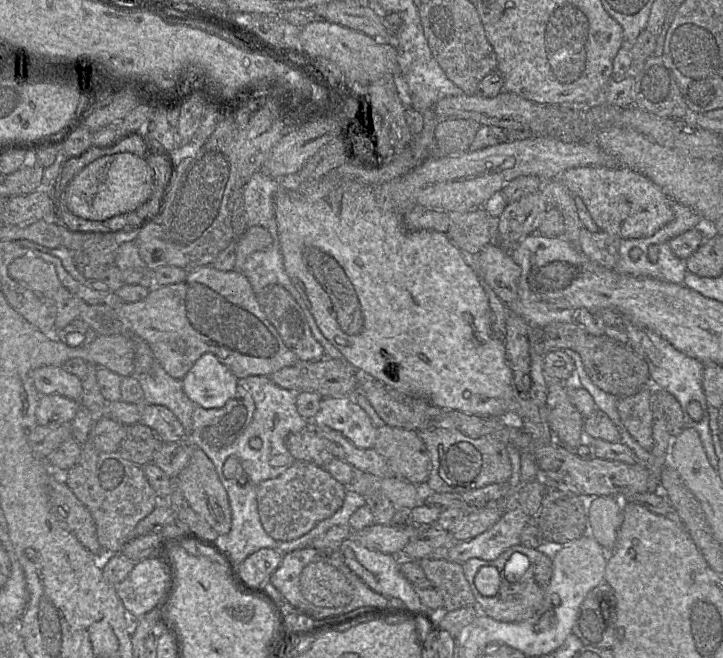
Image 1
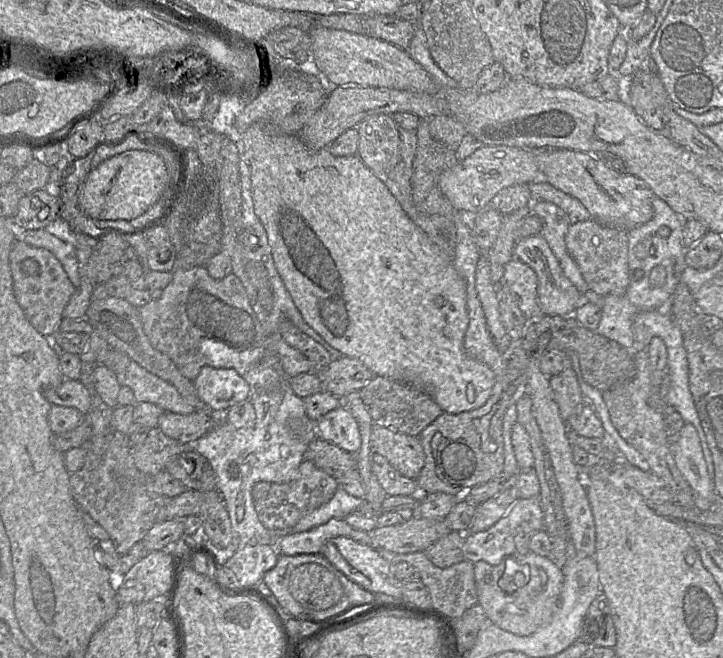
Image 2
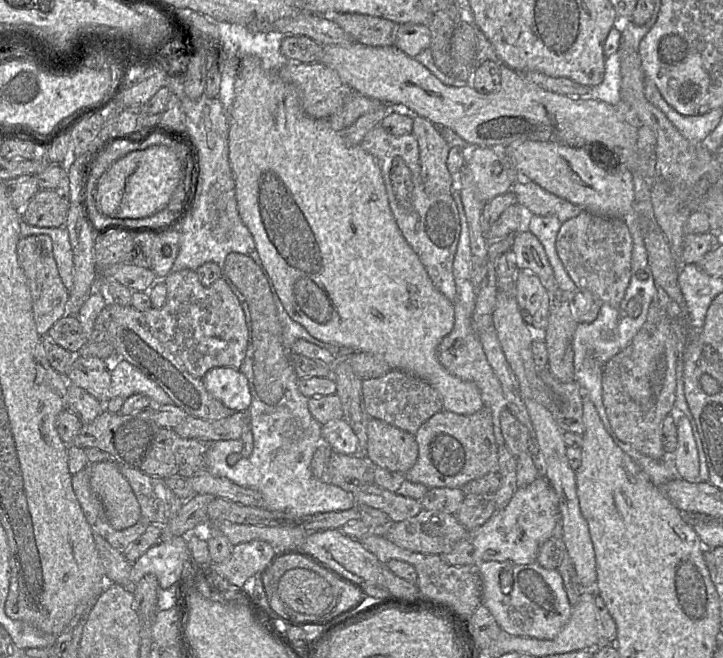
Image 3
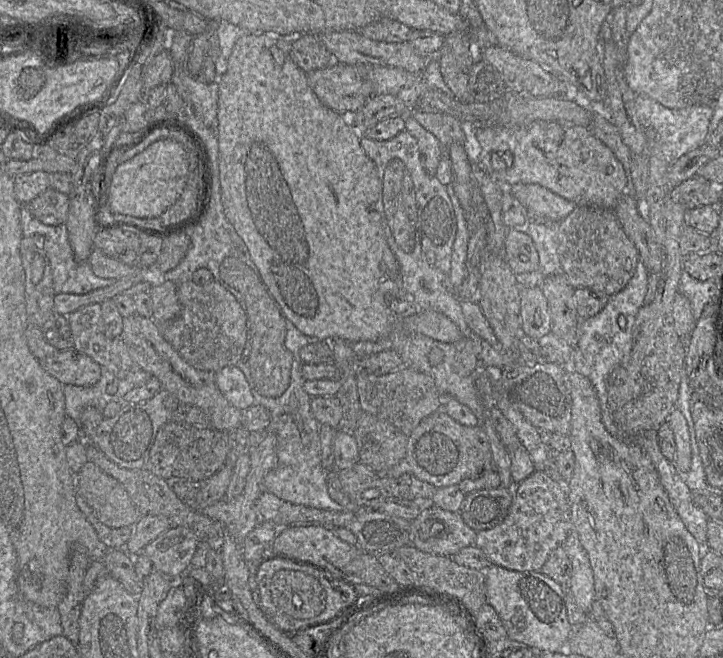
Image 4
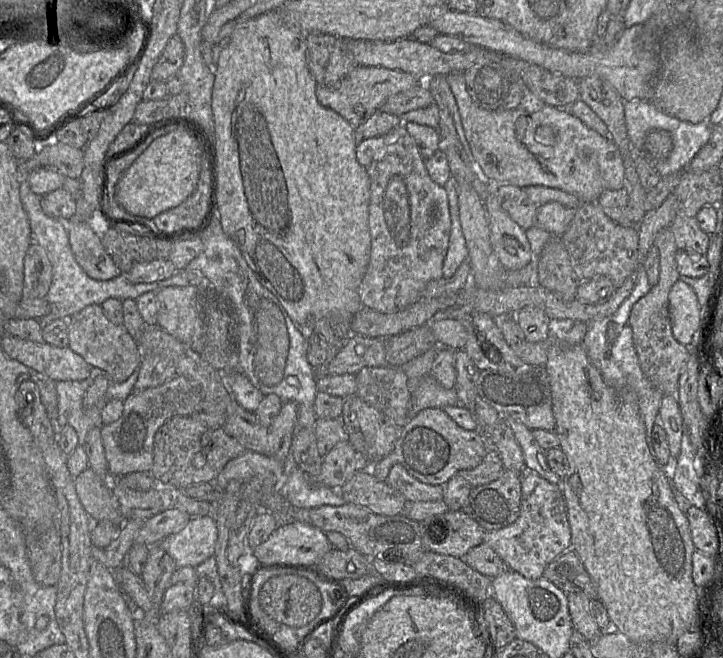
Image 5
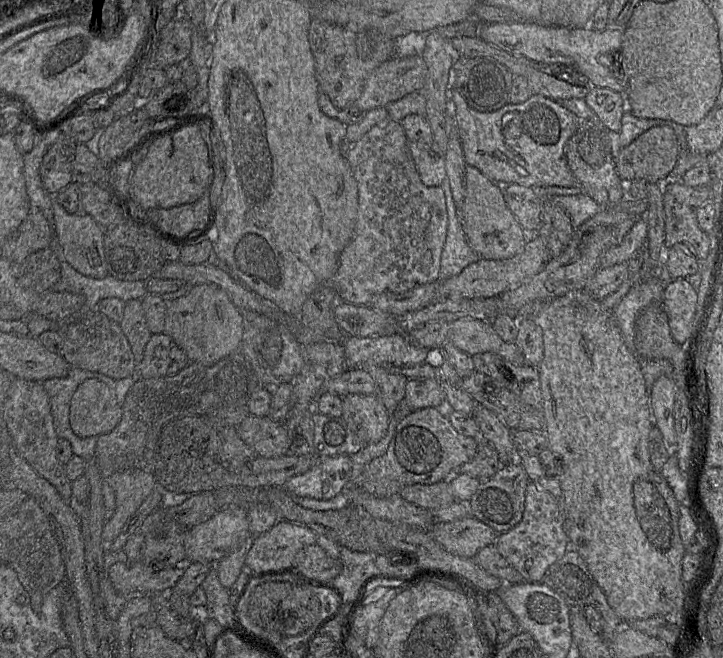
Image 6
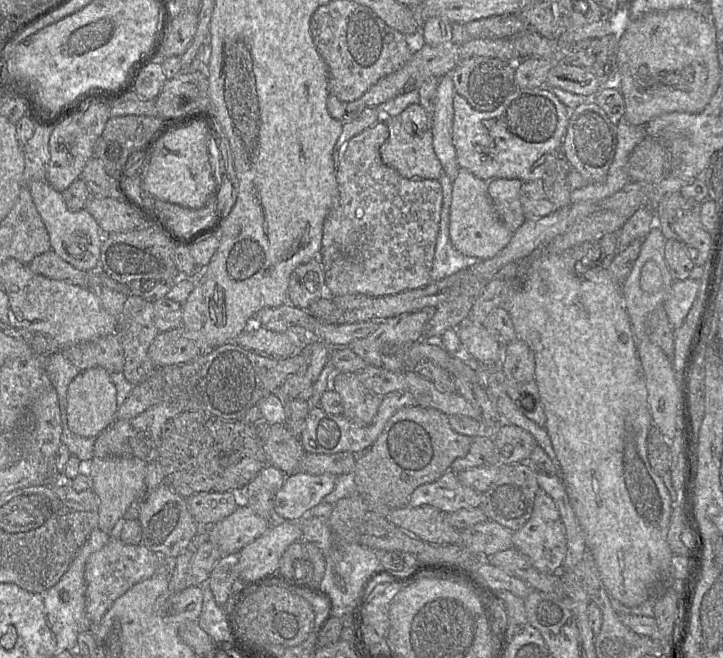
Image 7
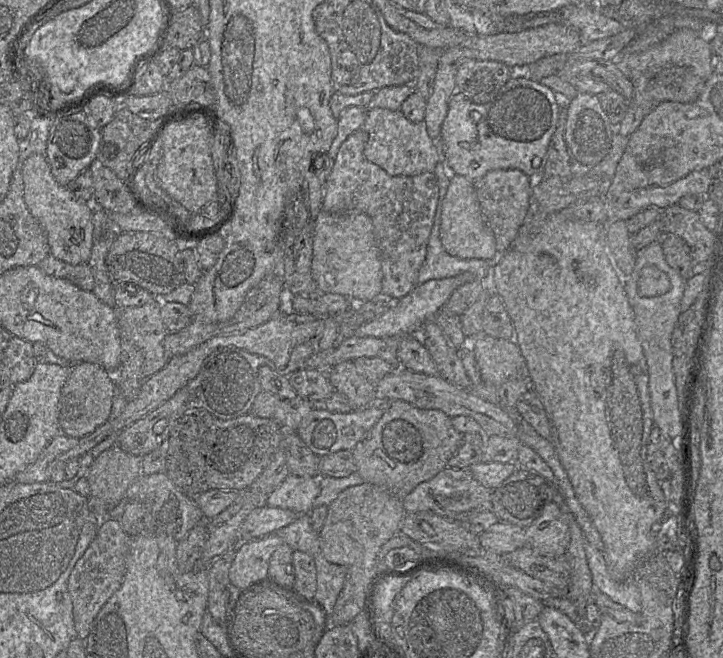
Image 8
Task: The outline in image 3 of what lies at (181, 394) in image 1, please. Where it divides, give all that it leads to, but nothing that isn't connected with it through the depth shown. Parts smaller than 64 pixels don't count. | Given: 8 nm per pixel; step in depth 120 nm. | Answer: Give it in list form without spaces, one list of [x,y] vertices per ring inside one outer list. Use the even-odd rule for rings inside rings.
[[[113,353],[106,361],[111,374],[111,385],[108,391],[108,399],[121,397],[126,399],[134,394],[143,394],[153,404],[172,404],[172,400],[164,390],[154,381],[146,377],[137,367],[125,360],[113,362],[118,355]]]

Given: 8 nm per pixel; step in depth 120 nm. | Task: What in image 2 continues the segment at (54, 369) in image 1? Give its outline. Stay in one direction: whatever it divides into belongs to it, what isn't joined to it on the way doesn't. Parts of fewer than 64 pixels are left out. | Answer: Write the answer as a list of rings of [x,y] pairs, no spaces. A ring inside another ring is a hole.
[[[64,379],[60,386],[46,389],[45,397],[52,405],[74,407],[84,416],[91,406],[91,393],[79,379]]]

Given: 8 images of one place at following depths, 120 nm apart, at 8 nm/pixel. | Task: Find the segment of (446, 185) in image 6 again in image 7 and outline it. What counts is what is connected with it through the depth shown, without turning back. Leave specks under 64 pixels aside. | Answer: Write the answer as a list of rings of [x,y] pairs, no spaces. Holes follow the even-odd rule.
[[[442,172],[439,181],[442,187],[442,208],[434,259],[430,272],[431,282],[440,281],[462,269],[468,269],[481,262],[481,259],[466,256],[453,246],[449,236],[452,181],[444,172]]]

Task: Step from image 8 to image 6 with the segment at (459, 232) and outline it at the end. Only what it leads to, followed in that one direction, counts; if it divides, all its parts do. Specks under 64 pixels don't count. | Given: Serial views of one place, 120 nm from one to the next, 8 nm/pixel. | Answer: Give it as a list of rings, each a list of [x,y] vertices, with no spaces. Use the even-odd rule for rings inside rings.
[[[468,164],[465,169],[465,195],[462,206],[458,207],[458,219],[469,245],[480,258],[506,259],[513,257],[523,249],[528,238],[527,232],[522,228],[506,204],[498,184],[482,174],[479,169]]]

